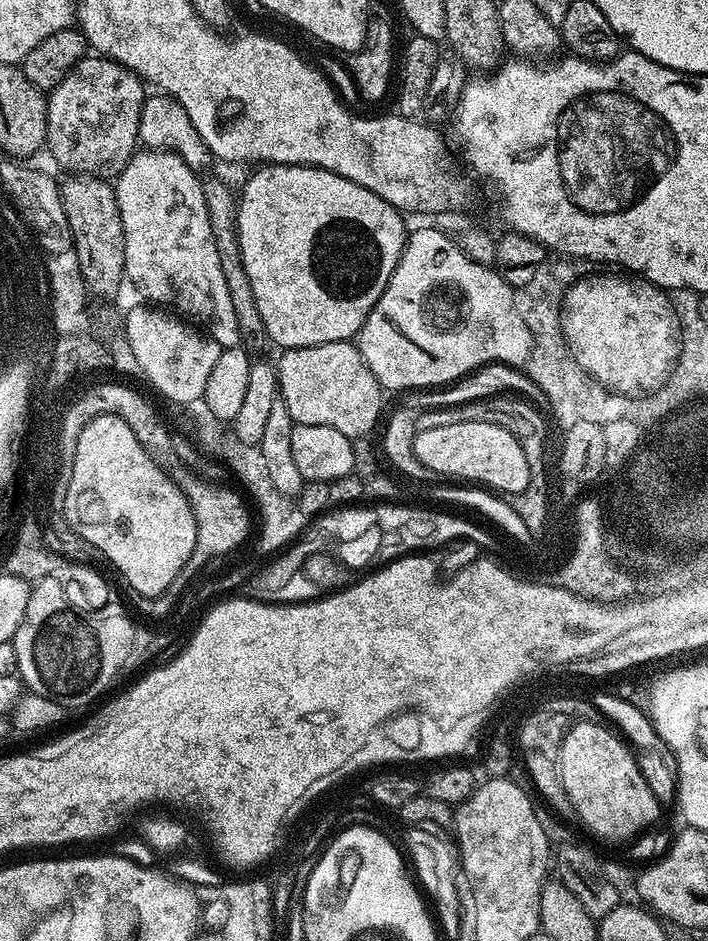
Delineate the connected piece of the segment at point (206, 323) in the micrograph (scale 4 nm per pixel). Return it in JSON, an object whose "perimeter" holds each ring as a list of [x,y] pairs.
{"perimeter":[[[137,151],[114,184],[126,246],[124,274],[129,281],[133,280],[140,287],[141,294],[148,299],[145,301],[175,310],[217,340],[221,349],[234,348],[241,343],[240,326],[222,272],[222,261],[215,246],[214,234],[211,232],[210,214],[207,213],[201,181],[198,172],[172,152]]]}

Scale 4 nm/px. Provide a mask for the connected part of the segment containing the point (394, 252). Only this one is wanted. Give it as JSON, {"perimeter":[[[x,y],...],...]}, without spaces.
{"perimeter":[[[269,164],[255,169],[256,172],[244,184],[244,189],[238,192],[236,206],[236,234],[240,240],[241,262],[245,267],[246,277],[250,280],[254,302],[257,304],[258,314],[261,315],[267,339],[273,344],[280,344],[281,349],[301,348],[302,346],[318,346],[326,342],[352,340],[359,333],[366,322],[370,310],[382,298],[382,290],[386,290],[386,282],[390,282],[390,274],[398,266],[398,258],[404,249],[406,239],[405,217],[401,209],[390,206],[378,194],[342,178],[325,168],[306,168],[303,164]]]}

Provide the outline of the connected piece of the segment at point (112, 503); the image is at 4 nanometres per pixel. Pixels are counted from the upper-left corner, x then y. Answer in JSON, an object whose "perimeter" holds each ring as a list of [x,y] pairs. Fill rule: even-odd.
{"perimeter":[[[120,416],[94,418],[78,434],[76,470],[69,476],[68,512],[70,524],[81,528],[93,542],[97,553],[105,556],[124,575],[125,585],[142,596],[158,596],[170,586],[182,566],[190,558],[196,541],[196,523],[190,502],[177,486],[146,454],[142,442],[134,438],[134,430]]]}

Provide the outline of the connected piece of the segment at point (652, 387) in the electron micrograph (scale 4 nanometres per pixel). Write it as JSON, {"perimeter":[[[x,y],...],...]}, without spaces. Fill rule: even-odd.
{"perimeter":[[[586,274],[581,275],[579,279],[571,285],[568,290],[568,293],[565,294],[564,298],[564,306],[563,312],[561,314],[561,328],[564,331],[565,342],[568,344],[568,348],[570,350],[574,350],[574,356],[579,357],[581,360],[581,365],[586,367],[590,370],[590,374],[598,380],[602,384],[602,386],[608,388],[612,392],[616,392],[618,395],[628,396],[628,397],[641,397],[649,395],[650,393],[658,390],[659,387],[663,386],[668,378],[670,378],[671,372],[675,368],[676,360],[679,358],[680,352],[680,336],[681,336],[681,321],[680,321],[680,313],[676,312],[675,307],[672,304],[672,297],[669,295],[667,291],[663,288],[657,288],[656,285],[649,282],[649,280],[643,278],[633,278],[631,275],[628,274],[620,274],[624,276],[586,276]]]}

